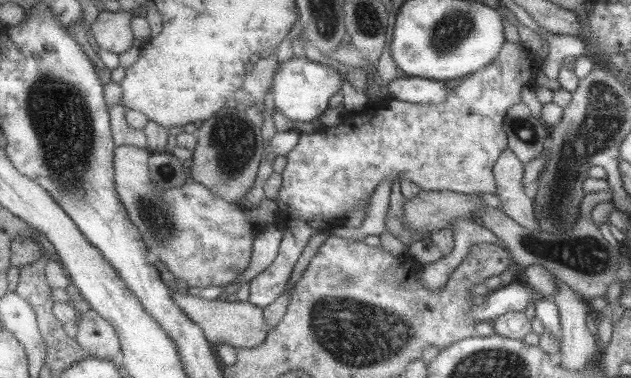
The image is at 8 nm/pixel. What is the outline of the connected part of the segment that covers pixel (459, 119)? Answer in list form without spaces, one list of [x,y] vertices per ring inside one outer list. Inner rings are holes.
[[[504,41],[493,63],[481,71],[457,78],[459,85],[448,92],[441,104],[420,106],[399,99],[387,100],[371,115],[347,112],[339,124],[327,127],[321,132],[298,133],[295,146],[285,155],[285,166],[280,174],[281,188],[275,196],[277,205],[277,227],[285,234],[281,236],[277,256],[269,267],[254,276],[250,282],[248,300],[263,308],[271,304],[283,292],[285,282],[297,262],[297,258],[307,246],[311,236],[325,231],[333,225],[342,224],[349,211],[355,211],[383,181],[391,184],[397,178],[409,180],[419,186],[420,191],[450,191],[462,194],[495,195],[495,182],[492,173],[499,153],[508,148],[502,120],[509,105],[520,101],[519,92],[523,86],[531,87],[530,74],[541,68],[532,61],[531,53],[522,46]]]

